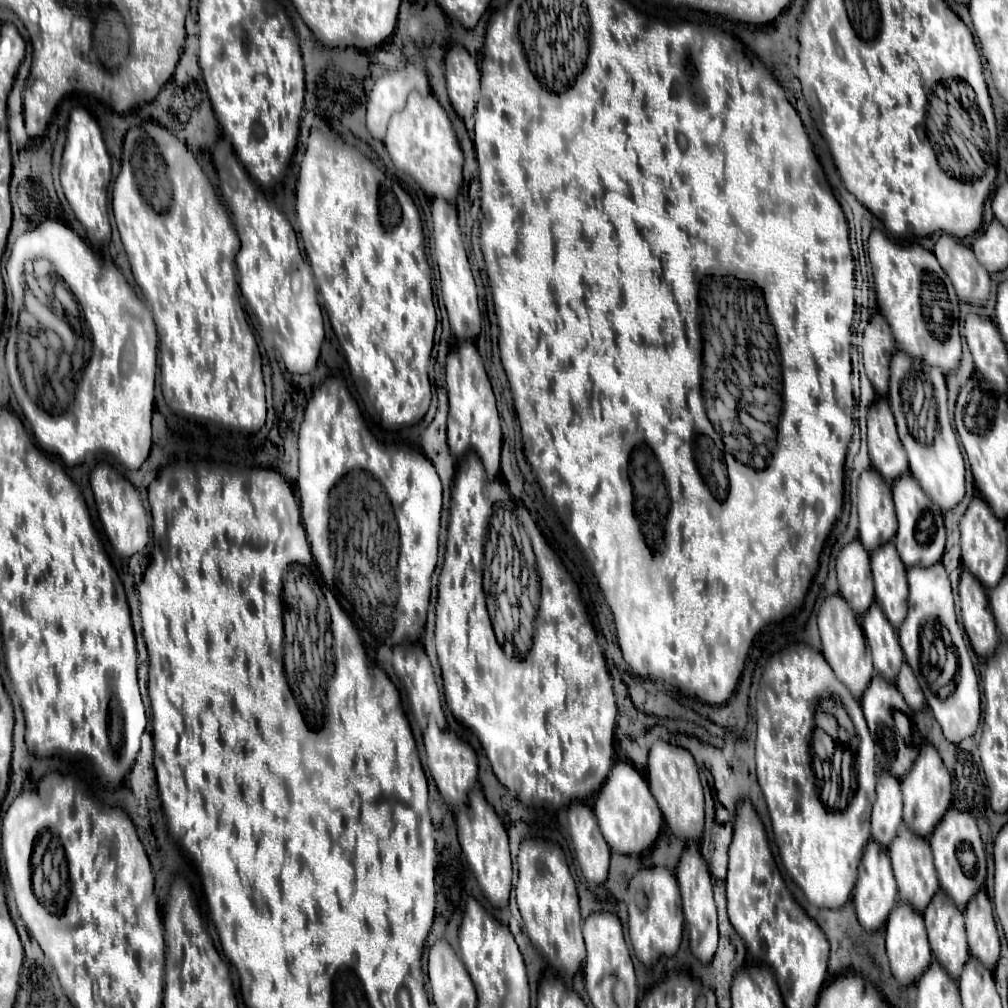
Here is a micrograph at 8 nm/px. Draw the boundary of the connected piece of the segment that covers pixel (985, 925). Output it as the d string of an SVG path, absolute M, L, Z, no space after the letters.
M979 889L973 895L973 901L965 907L965 919L969 953L993 969L999 959L999 933L985 889Z

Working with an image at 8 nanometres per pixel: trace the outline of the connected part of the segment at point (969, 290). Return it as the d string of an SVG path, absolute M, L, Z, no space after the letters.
M941 235L933 249L941 267L949 273L955 293L961 301L985 303L989 297L989 271L977 261L971 247L955 241L951 235Z

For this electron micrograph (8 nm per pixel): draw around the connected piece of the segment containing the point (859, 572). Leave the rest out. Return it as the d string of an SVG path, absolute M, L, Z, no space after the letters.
M859 539L847 543L837 555L839 593L857 615L863 615L875 601L873 575L869 573L869 553Z

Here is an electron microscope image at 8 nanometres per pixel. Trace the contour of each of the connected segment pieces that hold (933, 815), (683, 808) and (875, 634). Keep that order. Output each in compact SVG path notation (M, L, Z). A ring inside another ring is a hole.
M923 743L921 753L917 761L913 763L911 771L901 779L901 791L903 791L903 821L921 837L929 837L929 833L935 829L937 821L945 815L945 811L951 805L951 775L939 757L937 749L931 743Z
M657 739L649 751L647 779L667 827L685 841L699 841L703 833L703 787L693 755L679 745Z
M873 603L873 609L861 617L861 625L871 647L875 673L893 683L903 661L903 651L895 627L889 623L877 603Z

